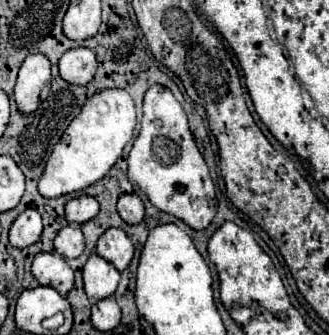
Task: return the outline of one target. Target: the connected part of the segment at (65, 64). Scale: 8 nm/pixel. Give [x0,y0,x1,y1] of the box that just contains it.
[59,48,97,86]

